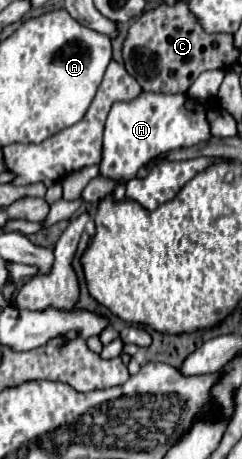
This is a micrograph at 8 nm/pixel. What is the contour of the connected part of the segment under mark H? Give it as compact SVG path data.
M140 92L130 102L112 104L104 126L100 174L116 182L114 198L122 200L126 196L126 184L136 176L138 168L148 164L152 158L210 140L212 132L210 122L206 118L208 108L210 104L190 98L186 92L182 94Z

